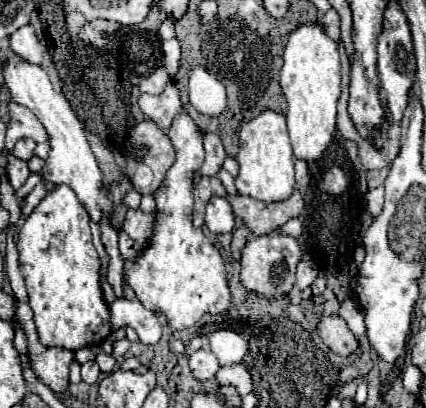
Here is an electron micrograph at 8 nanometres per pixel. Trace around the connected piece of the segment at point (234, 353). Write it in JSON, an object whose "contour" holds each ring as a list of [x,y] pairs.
{"contour":[[[216,330],[210,334],[210,348],[222,366],[238,364],[248,352],[248,340],[234,330]]]}

